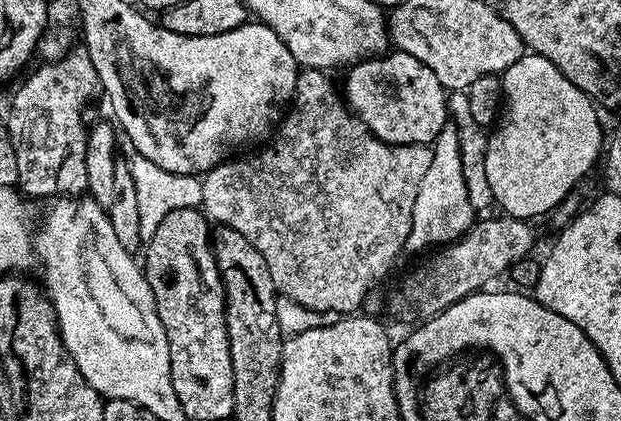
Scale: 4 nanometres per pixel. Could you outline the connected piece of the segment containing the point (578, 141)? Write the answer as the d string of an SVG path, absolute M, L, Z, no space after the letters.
M525 52L522 53L521 58L519 60L515 60L515 64L511 64L508 66L507 69L504 70L504 72L500 75L501 80L501 97L503 99L503 109L499 115L499 121L496 123L495 129L492 131L494 132L493 135L488 135L487 141L484 143L483 146L483 163L485 162L485 182L487 185L489 185L489 190L491 193L493 193L493 198L495 201L498 202L499 205L502 206L504 213L508 215L508 217L511 218L520 218L522 220L534 220L533 218L537 218L540 216L540 214L543 214L543 216L548 215L550 211L553 211L557 205L560 204L561 201L564 200L565 197L567 197L568 194L572 193L573 191L576 191L578 189L577 182L581 182L585 178L585 173L588 172L589 169L592 168L593 165L598 165L599 159L602 157L603 154L603 138L601 142L601 122L599 119L597 119L597 113L599 113L598 107L592 102L588 96L583 93L579 88L575 88L575 84L571 84L571 80L567 80L567 76L563 76L563 72L559 72L559 68L555 68L555 64L551 64L551 60L547 60L543 56L539 56L538 54L532 53L532 52Z

